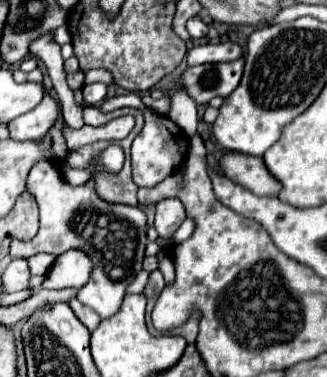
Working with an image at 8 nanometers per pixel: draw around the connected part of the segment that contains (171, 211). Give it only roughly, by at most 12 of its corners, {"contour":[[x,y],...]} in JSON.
{"contour":[[180,200],[156,204],[154,228],[166,250],[186,218]]}

